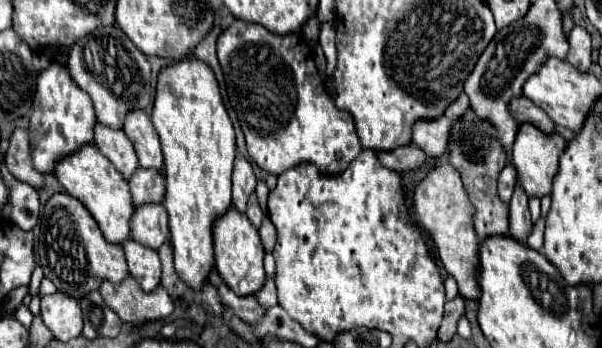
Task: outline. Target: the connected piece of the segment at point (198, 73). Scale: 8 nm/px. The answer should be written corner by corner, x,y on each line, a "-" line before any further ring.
182,59
164,67
158,75
152,123
160,135
164,153
164,207
170,219
174,269
192,289
202,289
216,265
212,225
232,207
230,173
236,157
232,121
212,69
198,59

